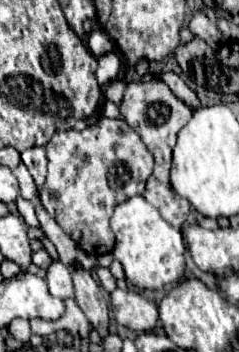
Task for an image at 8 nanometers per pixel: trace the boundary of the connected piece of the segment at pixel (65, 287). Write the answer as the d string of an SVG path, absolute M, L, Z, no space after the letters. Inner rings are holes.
M53 261L51 267L47 269L47 283L49 283L49 293L59 299L73 299L73 279L71 271L61 263Z

